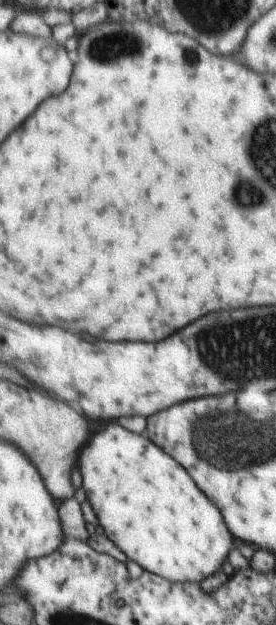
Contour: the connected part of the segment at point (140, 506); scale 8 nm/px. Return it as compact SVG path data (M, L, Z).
M107 424L103 430L91 434L91 440L87 440L87 444L79 450L77 468L81 474L81 488L95 512L99 526L103 528L103 534L143 571L171 582L195 580L200 584L225 560L231 548L231 536L221 520L219 510L205 500L205 496L197 490L177 462L173 462L143 436L131 434L119 424Z

